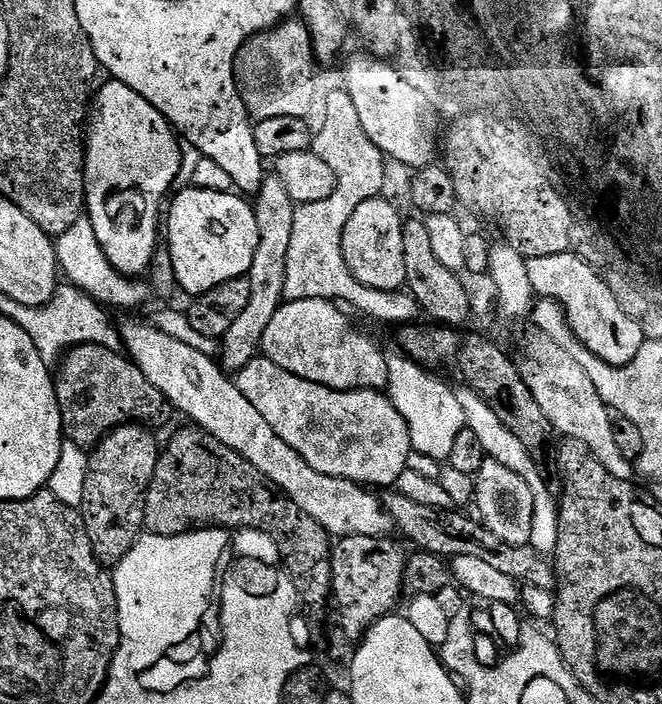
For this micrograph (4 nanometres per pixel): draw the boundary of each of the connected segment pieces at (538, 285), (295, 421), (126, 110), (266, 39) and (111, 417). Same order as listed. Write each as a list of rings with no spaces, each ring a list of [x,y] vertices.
[[[571,251],[550,254],[547,258],[528,261],[530,286],[537,297],[557,300],[572,327],[572,333],[580,339],[602,362],[621,368],[634,359],[642,350],[646,339],[641,321],[630,318],[618,304],[610,286],[590,266]]]
[[[267,358],[252,360],[241,372],[235,373],[234,379],[238,390],[246,394],[250,406],[254,406],[254,410],[266,418],[270,430],[274,430],[274,434],[278,434],[286,446],[298,450],[298,454],[302,454],[302,458],[306,458],[306,462],[310,462],[318,474],[342,478],[376,490],[388,490],[396,485],[404,472],[409,471],[408,459],[414,456],[410,430],[406,426],[406,418],[398,414],[394,402],[383,391],[374,388],[355,388],[349,392],[334,390],[318,382],[298,378]]]
[[[109,79],[107,83],[101,83],[95,89],[90,131],[86,136],[86,218],[94,226],[94,234],[98,234],[98,246],[102,246],[102,254],[106,254],[109,269],[129,278],[140,278],[156,256],[156,243],[162,240],[162,213],[166,208],[166,197],[173,191],[178,178],[182,144],[167,118],[154,110],[142,94],[130,90],[130,86],[120,80]]]
[[[289,18],[276,25],[275,28],[267,28],[265,32],[257,32],[255,36],[251,36],[243,48],[240,49],[238,57],[238,83],[240,86],[240,97],[242,102],[246,106],[249,116],[253,121],[259,122],[266,118],[308,118],[311,117],[312,107],[317,107],[318,96],[316,100],[316,68],[318,69],[318,61],[314,50],[312,49],[312,39],[308,33],[308,28],[304,24],[303,20],[299,18]]]
[[[79,344],[77,348],[71,348],[64,353],[64,359],[60,361],[54,379],[67,443],[76,444],[85,450],[95,448],[108,433],[127,424],[152,426],[152,423],[162,419],[164,411],[169,411],[170,408],[164,395],[148,381],[138,365],[133,364],[127,355],[121,354],[115,348],[103,348],[97,344]]]

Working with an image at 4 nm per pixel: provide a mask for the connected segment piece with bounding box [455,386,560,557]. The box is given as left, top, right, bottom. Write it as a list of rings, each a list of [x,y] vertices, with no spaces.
[[[463,386],[457,387],[455,394],[458,398],[458,406],[462,406],[464,426],[474,431],[475,436],[482,442],[485,457],[502,462],[502,466],[506,466],[522,478],[526,478],[526,486],[530,486],[530,490],[534,494],[534,530],[530,530],[530,546],[534,551],[551,557],[558,546],[560,510],[557,497],[550,494],[547,480],[536,469],[536,463],[530,458],[526,446],[522,446],[522,442],[518,442],[518,438],[514,438],[514,434],[510,434],[510,430],[506,430],[502,418],[498,418],[498,414],[494,414],[494,410],[490,410],[490,406],[486,406],[486,402],[480,395]]]

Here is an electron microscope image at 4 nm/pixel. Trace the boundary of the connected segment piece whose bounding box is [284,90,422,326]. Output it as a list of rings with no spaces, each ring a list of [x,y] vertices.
[[[347,90],[339,91],[330,93],[325,100],[323,97],[324,121],[320,128],[318,124],[311,146],[311,151],[316,152],[318,158],[330,166],[330,170],[334,170],[336,189],[330,198],[313,204],[301,204],[296,209],[290,250],[286,253],[284,299],[330,300],[341,305],[349,304],[380,324],[410,324],[419,321],[422,316],[413,296],[404,290],[383,292],[362,286],[362,282],[352,276],[342,254],[342,234],[346,230],[346,222],[350,222],[354,210],[358,210],[362,202],[377,199],[381,195],[386,157],[378,150],[378,146],[374,146],[374,142],[370,142],[366,130],[362,128],[352,95]]]

